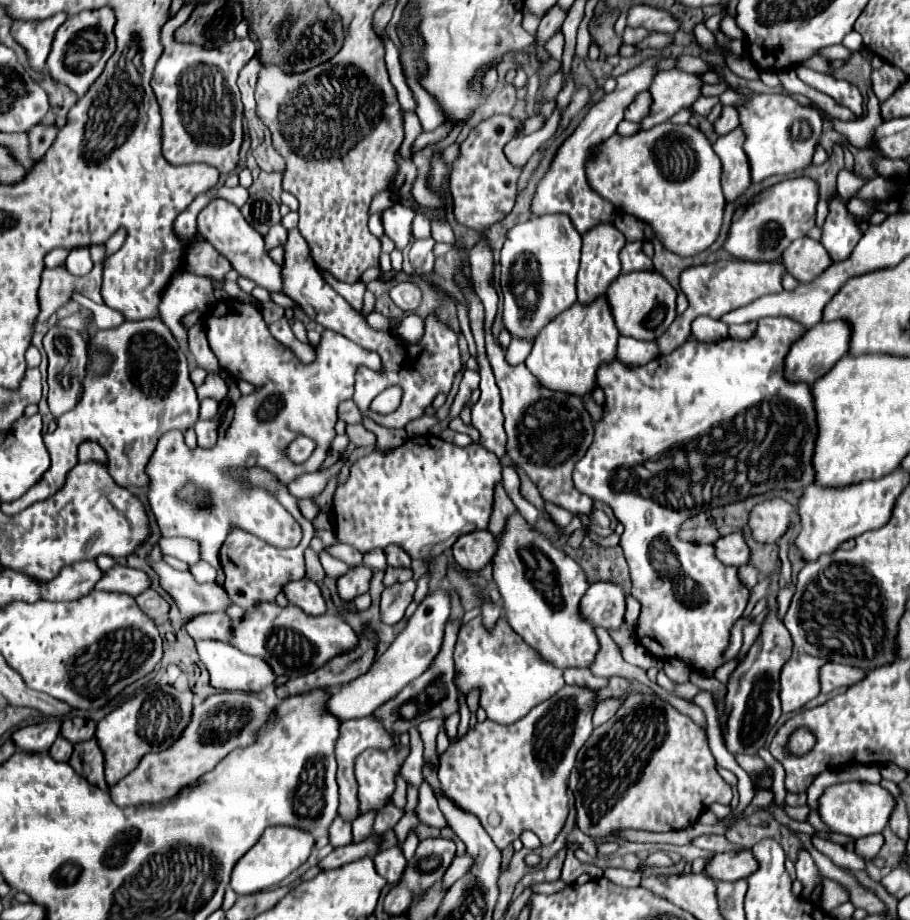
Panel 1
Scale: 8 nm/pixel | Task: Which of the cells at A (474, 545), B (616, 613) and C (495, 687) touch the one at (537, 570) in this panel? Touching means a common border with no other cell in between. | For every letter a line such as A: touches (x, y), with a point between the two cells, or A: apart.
A: touches (496, 551)
B: touches (578, 608)
C: touches (529, 644)

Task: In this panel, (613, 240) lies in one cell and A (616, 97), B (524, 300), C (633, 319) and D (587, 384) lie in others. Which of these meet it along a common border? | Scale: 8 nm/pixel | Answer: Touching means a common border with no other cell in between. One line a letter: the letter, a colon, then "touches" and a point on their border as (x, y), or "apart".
A: touches (598, 224)
B: touches (578, 267)
C: touches (611, 283)
D: touches (591, 301)

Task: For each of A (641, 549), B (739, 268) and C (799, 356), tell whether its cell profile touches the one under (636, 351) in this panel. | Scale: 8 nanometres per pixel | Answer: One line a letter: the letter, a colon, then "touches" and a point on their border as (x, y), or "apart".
A: touches (636, 364)
B: touches (658, 346)
C: apart

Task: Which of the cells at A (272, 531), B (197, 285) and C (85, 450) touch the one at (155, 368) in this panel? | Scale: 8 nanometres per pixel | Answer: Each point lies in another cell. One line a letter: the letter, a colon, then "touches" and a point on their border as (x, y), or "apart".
A: touches (153, 453)
B: touches (169, 329)
C: touches (95, 442)

